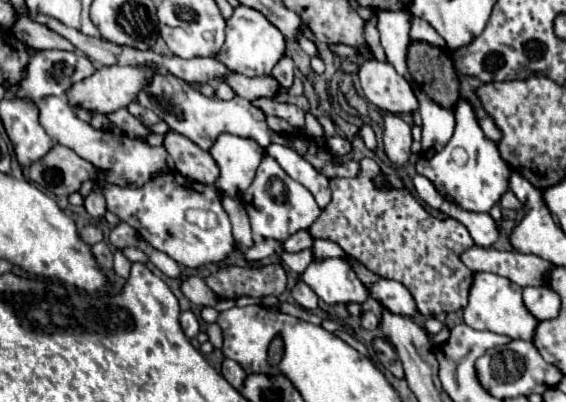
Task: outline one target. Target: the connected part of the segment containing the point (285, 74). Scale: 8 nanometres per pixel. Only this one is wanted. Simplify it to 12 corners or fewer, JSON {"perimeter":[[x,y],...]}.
{"perimeter":[[283,55],[271,75],[281,83],[281,93],[293,83],[293,59]]}

